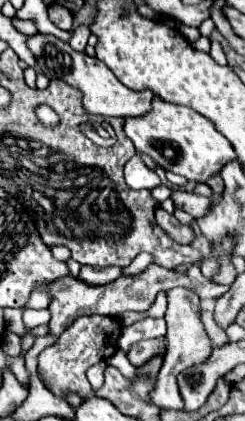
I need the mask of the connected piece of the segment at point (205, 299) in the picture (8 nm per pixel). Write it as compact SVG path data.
M198 263L190 265L184 273L176 273L176 271L162 269L158 265L150 265L146 271L138 273L138 275L120 275L118 279L106 283L106 285L88 285L84 283L82 279L78 277L72 277L72 275L66 275L64 279L54 279L52 283L36 283L36 289L40 291L46 291L50 295L50 305L48 305L48 311L52 315L48 327L50 327L50 333L48 335L54 335L54 337L60 337L64 333L64 329L68 329L78 317L82 315L108 315L108 317L114 317L114 315L120 315L120 313L126 313L126 311L144 311L150 307L150 303L154 301L154 297L160 293L160 291L166 291L166 289L172 289L172 287L186 287L190 291L196 291L200 295L200 305L203 309L210 312L213 311L215 300L218 295L224 295L228 291L226 285L212 285L210 279L206 279L198 267Z

